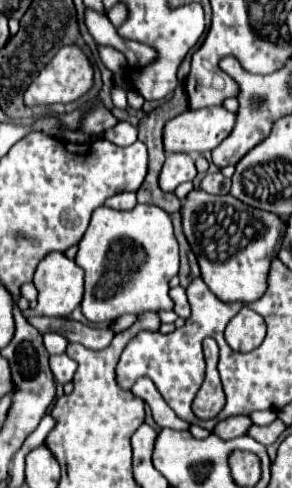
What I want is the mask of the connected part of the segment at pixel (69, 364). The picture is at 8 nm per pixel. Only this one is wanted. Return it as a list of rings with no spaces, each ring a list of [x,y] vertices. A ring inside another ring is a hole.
[[[59,354],[59,356],[51,356],[51,370],[53,376],[59,384],[67,384],[73,380],[73,374],[77,370],[77,362],[73,362],[69,356]]]

